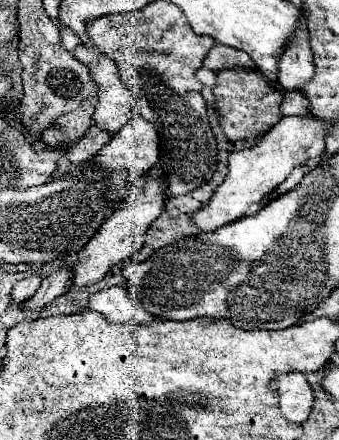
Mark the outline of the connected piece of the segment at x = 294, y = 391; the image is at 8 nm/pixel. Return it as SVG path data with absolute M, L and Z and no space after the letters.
M286 372L276 378L278 394L280 394L280 410L282 414L294 422L302 424L310 416L312 402L314 402L314 390L306 382L302 372Z

